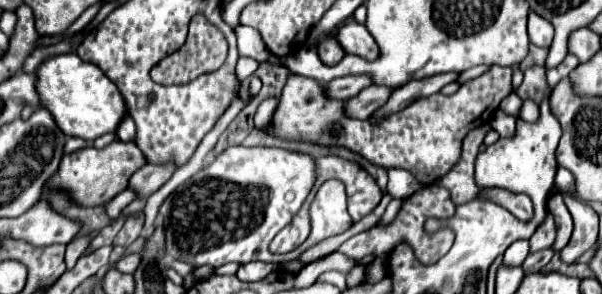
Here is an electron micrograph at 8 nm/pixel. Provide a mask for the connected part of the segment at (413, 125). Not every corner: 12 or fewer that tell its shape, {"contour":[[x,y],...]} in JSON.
{"contour":[[491,66],[453,96],[419,98],[377,126],[291,76],[273,132],[347,146],[431,186],[511,92]]}

